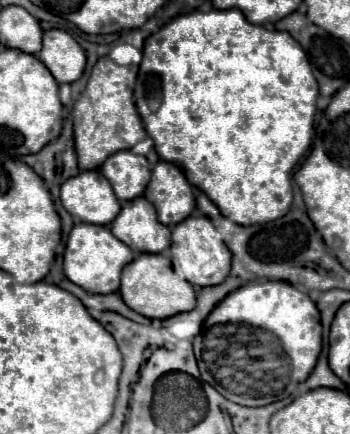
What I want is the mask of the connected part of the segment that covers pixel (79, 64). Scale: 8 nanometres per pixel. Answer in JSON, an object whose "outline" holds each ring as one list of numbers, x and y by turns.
{"outline":[[56,28,44,32,44,46,38,58,60,84,76,82,86,68,86,52,68,32]]}

